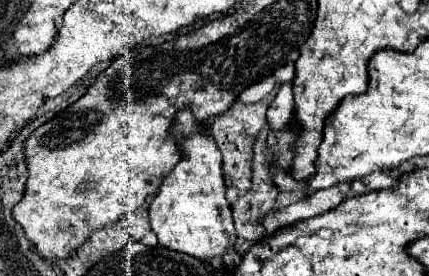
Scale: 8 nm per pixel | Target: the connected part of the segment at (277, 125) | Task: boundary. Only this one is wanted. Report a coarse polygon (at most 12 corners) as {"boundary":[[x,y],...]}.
{"boundary":[[293,81],[281,85],[267,121],[283,129],[293,117]]}

